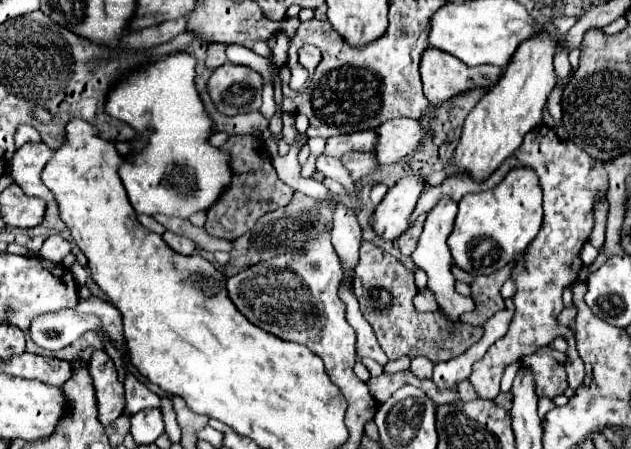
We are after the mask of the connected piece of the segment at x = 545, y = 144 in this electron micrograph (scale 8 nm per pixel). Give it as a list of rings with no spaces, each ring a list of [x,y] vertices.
[[[544,123],[534,127],[532,131],[526,133],[522,145],[484,181],[474,181],[468,171],[456,173],[454,177],[448,177],[442,185],[426,189],[424,195],[420,195],[414,213],[410,215],[410,227],[416,221],[418,215],[428,213],[436,201],[448,193],[454,201],[460,201],[462,195],[470,191],[484,191],[490,187],[496,187],[504,175],[514,169],[514,167],[532,167],[538,177],[540,185],[544,191],[544,221],[542,229],[536,235],[536,239],[528,245],[524,255],[518,259],[516,269],[512,273],[512,279],[518,285],[518,291],[514,295],[514,305],[516,305],[516,315],[510,323],[508,333],[498,339],[488,353],[474,363],[470,383],[474,385],[476,393],[480,399],[496,399],[500,393],[500,381],[504,369],[520,361],[524,355],[534,353],[538,347],[544,347],[552,343],[556,337],[566,339],[568,351],[566,351],[566,373],[568,373],[568,385],[572,389],[578,389],[582,379],[584,379],[584,363],[576,351],[576,341],[574,341],[574,331],[558,323],[558,315],[564,309],[562,305],[562,291],[566,285],[572,285],[582,269],[580,261],[580,249],[588,241],[588,235],[592,233],[594,227],[594,201],[604,195],[608,189],[608,173],[600,161],[588,157],[576,143],[572,141],[562,141],[556,131]]]

